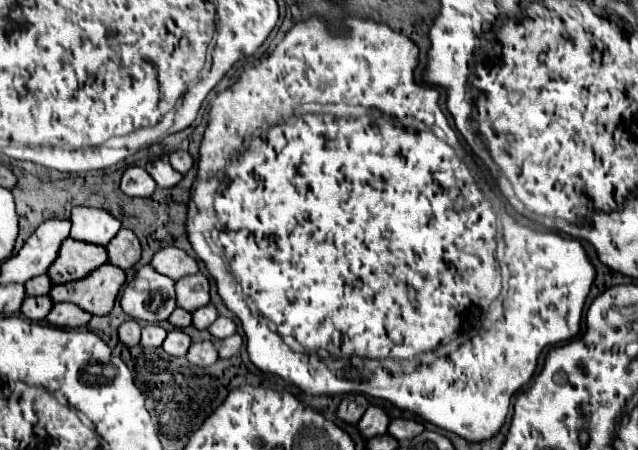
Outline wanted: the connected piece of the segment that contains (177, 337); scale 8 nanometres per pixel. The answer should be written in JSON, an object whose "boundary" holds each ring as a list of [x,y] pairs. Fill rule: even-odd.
{"boundary":[[[173,329],[173,331],[169,331],[169,333],[167,333],[167,337],[165,337],[165,341],[163,341],[161,349],[163,349],[165,353],[173,355],[173,357],[183,357],[183,355],[187,353],[189,345],[191,345],[191,339],[189,339],[183,331]]]}

